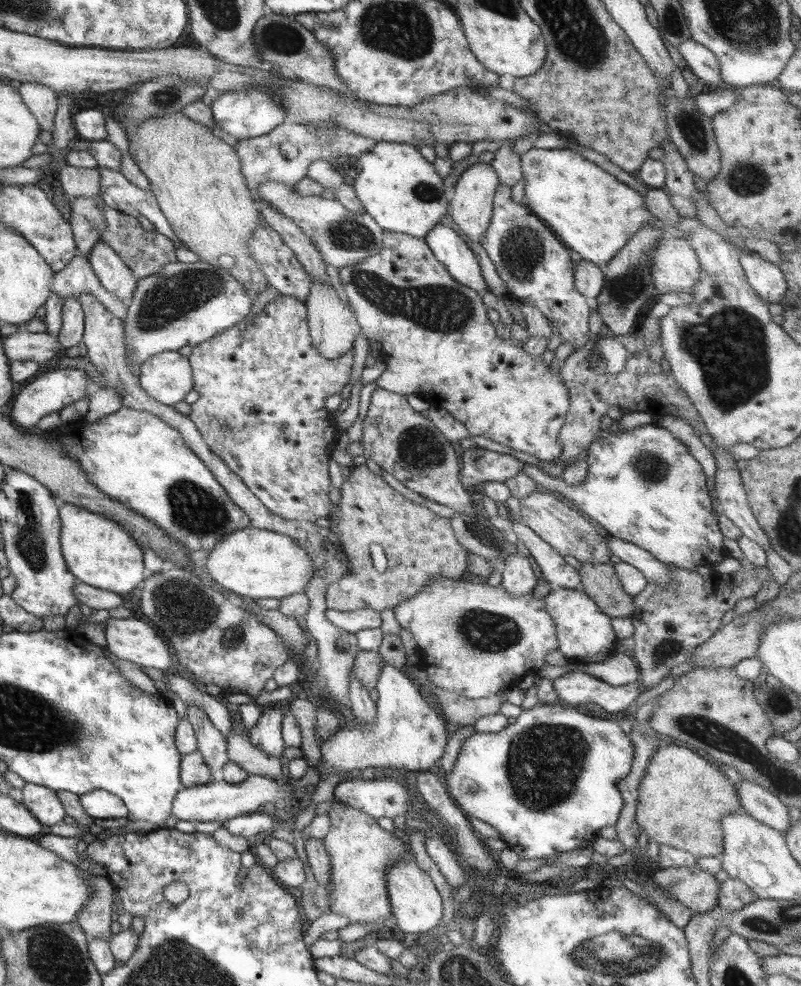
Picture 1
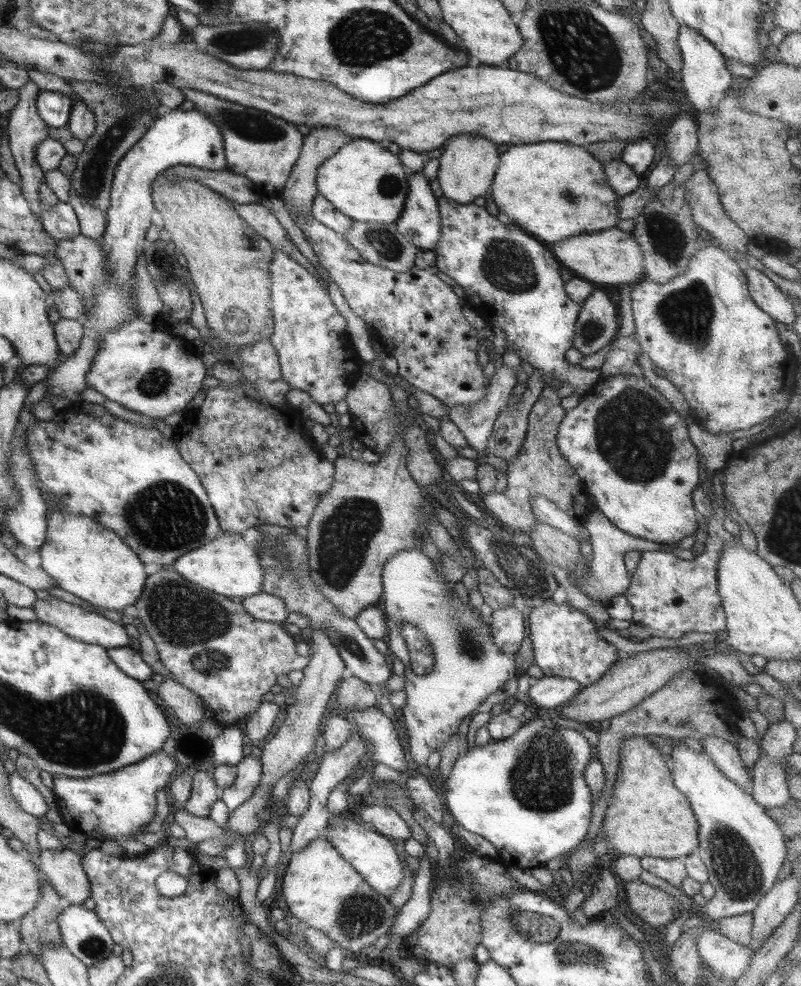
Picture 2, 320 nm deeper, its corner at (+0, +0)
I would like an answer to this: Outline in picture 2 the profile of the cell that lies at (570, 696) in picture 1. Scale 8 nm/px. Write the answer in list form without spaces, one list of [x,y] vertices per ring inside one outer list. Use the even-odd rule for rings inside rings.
[[[543,676],[531,682],[527,696],[543,708],[562,706],[574,696],[578,696],[584,687],[572,679],[556,676]]]

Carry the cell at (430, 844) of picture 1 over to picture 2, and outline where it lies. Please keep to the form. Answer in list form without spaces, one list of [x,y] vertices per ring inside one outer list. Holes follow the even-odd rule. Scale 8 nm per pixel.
[[[361,805],[356,807],[356,811],[363,824],[390,839],[406,840],[411,836],[408,823],[393,808],[384,805]]]

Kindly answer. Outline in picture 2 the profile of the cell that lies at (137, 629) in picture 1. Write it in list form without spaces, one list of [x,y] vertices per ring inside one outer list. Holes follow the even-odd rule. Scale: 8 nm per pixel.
[[[36,599],[31,607],[37,616],[37,620],[42,624],[48,624],[60,628],[62,632],[68,633],[78,641],[84,641],[86,644],[101,645],[109,650],[110,648],[128,648],[134,646],[132,637],[127,633],[127,627],[121,622],[115,622],[104,615],[95,611],[86,611],[84,608],[65,602],[61,599]]]

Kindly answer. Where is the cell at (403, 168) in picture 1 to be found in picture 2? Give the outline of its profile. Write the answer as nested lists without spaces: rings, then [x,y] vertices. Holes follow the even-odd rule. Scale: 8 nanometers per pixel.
[[[357,138],[348,141],[338,149],[336,154],[328,157],[326,162],[316,172],[316,189],[318,195],[322,195],[334,209],[349,216],[353,222],[396,224],[396,220],[403,212],[406,194],[408,194],[408,176],[397,154],[389,151],[385,143],[377,143],[365,138]]]

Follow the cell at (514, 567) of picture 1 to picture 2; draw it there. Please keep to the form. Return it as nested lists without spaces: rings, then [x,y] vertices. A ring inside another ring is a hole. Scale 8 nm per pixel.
[[[520,605],[505,606],[490,615],[491,637],[494,645],[506,654],[516,654],[520,649],[527,627],[524,626],[524,616]]]

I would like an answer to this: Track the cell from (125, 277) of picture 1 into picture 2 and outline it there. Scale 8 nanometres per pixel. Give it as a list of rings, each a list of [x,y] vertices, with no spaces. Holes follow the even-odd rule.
[[[74,188],[70,190],[70,198],[67,203],[72,206],[78,217],[82,236],[92,238],[92,240],[101,240],[108,227],[108,218],[105,216],[105,212],[94,208],[86,200],[82,200],[82,197],[74,192]]]

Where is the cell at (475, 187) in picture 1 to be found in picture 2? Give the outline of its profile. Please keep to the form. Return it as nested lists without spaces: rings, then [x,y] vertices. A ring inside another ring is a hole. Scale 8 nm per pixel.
[[[461,134],[454,135],[441,149],[437,179],[444,197],[458,204],[472,204],[489,194],[501,155],[495,142],[480,135]]]

